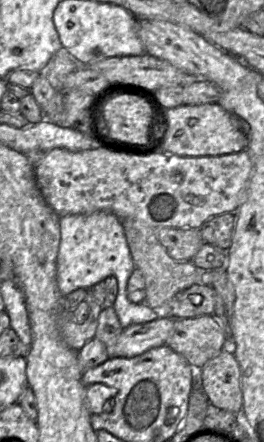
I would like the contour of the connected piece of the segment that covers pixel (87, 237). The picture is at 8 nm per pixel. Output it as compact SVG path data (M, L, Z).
M109 211L60 217L60 245L57 255L57 283L63 296L77 289L91 289L109 276L115 276L118 293L113 305L125 329L133 324L153 321L158 313L145 303L133 303L127 296L127 283L135 265L127 244L121 220Z

